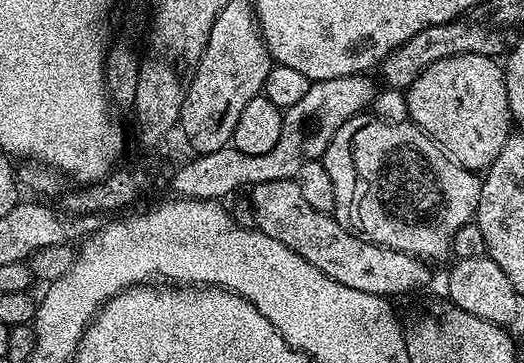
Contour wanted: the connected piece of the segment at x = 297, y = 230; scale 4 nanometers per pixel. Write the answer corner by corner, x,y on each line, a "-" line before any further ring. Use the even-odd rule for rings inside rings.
297,180
260,183
253,186
252,193
254,193
254,217
258,220
255,221
257,228
272,239
280,239
280,243
284,243
284,247
288,247
292,251
296,251
296,255
308,259
308,263
312,263
312,267
324,271
324,275
336,279
336,283
344,283
344,287
356,287
356,291
364,291
387,299
395,299
394,297
400,296
401,293
414,293
421,285
429,283
431,266
422,258
367,241
344,228
337,217
316,211
316,207
312,207
306,202
304,195
300,195

